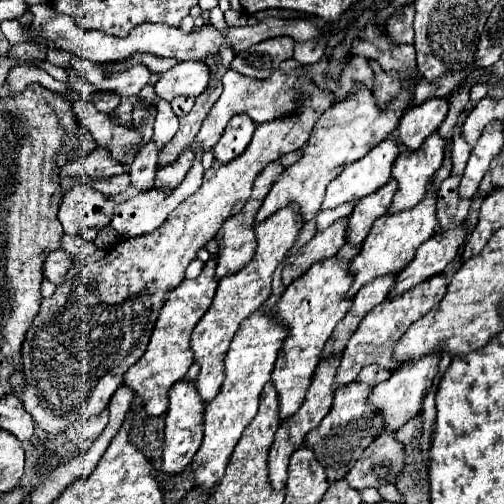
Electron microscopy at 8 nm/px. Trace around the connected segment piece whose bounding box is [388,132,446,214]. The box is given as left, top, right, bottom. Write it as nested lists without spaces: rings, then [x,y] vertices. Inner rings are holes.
[[[436,132],[426,138],[418,150],[400,152],[392,168],[392,178],[398,180],[398,190],[390,206],[390,214],[416,206],[426,196],[426,186],[444,158],[444,138]]]

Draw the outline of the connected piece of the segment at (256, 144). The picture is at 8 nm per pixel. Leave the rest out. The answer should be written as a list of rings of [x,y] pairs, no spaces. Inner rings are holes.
[[[302,78],[298,84],[298,92],[306,94],[302,100],[304,108],[300,108],[298,116],[258,124],[246,152],[228,164],[218,164],[216,170],[206,170],[202,186],[192,196],[188,196],[158,230],[118,242],[104,260],[98,260],[94,264],[74,262],[74,266],[68,270],[66,282],[56,286],[56,292],[50,298],[42,300],[42,308],[34,318],[22,344],[26,388],[20,396],[24,408],[32,414],[34,422],[42,430],[58,434],[76,420],[98,416],[102,410],[108,408],[112,394],[124,384],[126,370],[136,364],[138,358],[144,354],[158,312],[166,302],[166,294],[184,280],[186,266],[198,256],[198,250],[204,248],[208,240],[216,238],[220,226],[230,216],[242,210],[242,206],[250,198],[254,176],[258,176],[258,172],[262,172],[266,164],[278,160],[282,154],[304,148],[310,136],[310,128],[314,128],[318,116],[322,116],[322,112],[326,112],[334,104],[334,96],[326,90],[316,88],[310,80]]]

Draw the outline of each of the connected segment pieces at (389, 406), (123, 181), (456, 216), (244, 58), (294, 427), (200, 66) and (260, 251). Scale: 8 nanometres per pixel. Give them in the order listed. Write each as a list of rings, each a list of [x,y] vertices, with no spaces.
[[[424,356],[422,360],[410,360],[410,364],[402,364],[398,370],[394,370],[390,380],[374,388],[374,392],[370,394],[370,404],[374,404],[384,414],[386,430],[398,430],[404,422],[408,422],[420,412],[422,402],[430,392],[434,378],[438,376],[440,360],[442,356]]]
[[[120,174],[120,176],[110,176],[110,178],[92,178],[92,188],[102,192],[104,196],[116,196],[126,192],[130,186],[130,176]]]
[[[450,176],[440,184],[438,190],[438,222],[440,232],[446,232],[452,226],[458,226],[466,220],[472,200],[462,200],[458,196],[458,184],[460,176]]]
[[[290,36],[270,38],[260,44],[254,44],[244,52],[238,52],[230,68],[250,78],[266,78],[280,66],[280,62],[292,58],[292,50],[294,40],[290,40]]]
[[[338,352],[338,356],[328,356],[326,360],[320,360],[318,370],[316,370],[314,380],[312,380],[312,384],[310,384],[310,388],[308,388],[308,394],[306,394],[306,400],[304,400],[302,408],[300,408],[294,416],[290,416],[290,420],[284,420],[282,426],[278,428],[278,432],[276,432],[276,438],[274,438],[274,444],[272,444],[272,448],[270,448],[270,456],[268,456],[270,480],[272,480],[272,486],[274,486],[276,490],[280,490],[280,488],[286,484],[286,468],[288,468],[288,464],[290,464],[292,452],[302,446],[304,436],[306,436],[312,428],[316,428],[316,426],[322,422],[322,418],[330,412],[330,404],[332,404],[332,400],[334,400],[334,390],[336,390],[336,388],[334,388],[334,370],[338,370],[340,360],[342,360],[342,352]]]
[[[204,60],[198,62],[178,62],[174,68],[162,74],[162,78],[156,82],[154,92],[166,100],[172,102],[176,96],[200,96],[210,80],[210,70],[204,64]]]
[[[290,204],[290,208],[282,208],[282,212],[276,212],[268,220],[256,226],[256,238],[258,238],[258,248],[254,258],[236,274],[224,276],[220,280],[218,292],[214,296],[212,306],[208,312],[202,316],[202,320],[196,324],[192,332],[192,352],[196,358],[196,364],[200,366],[200,374],[194,380],[198,386],[200,396],[210,402],[222,388],[224,380],[224,356],[230,348],[230,340],[234,338],[234,332],[238,332],[238,326],[244,318],[248,318],[254,310],[258,310],[270,296],[272,292],[272,274],[276,266],[284,260],[286,252],[294,246],[298,240],[298,234],[304,226],[302,214],[298,212],[296,204]]]

